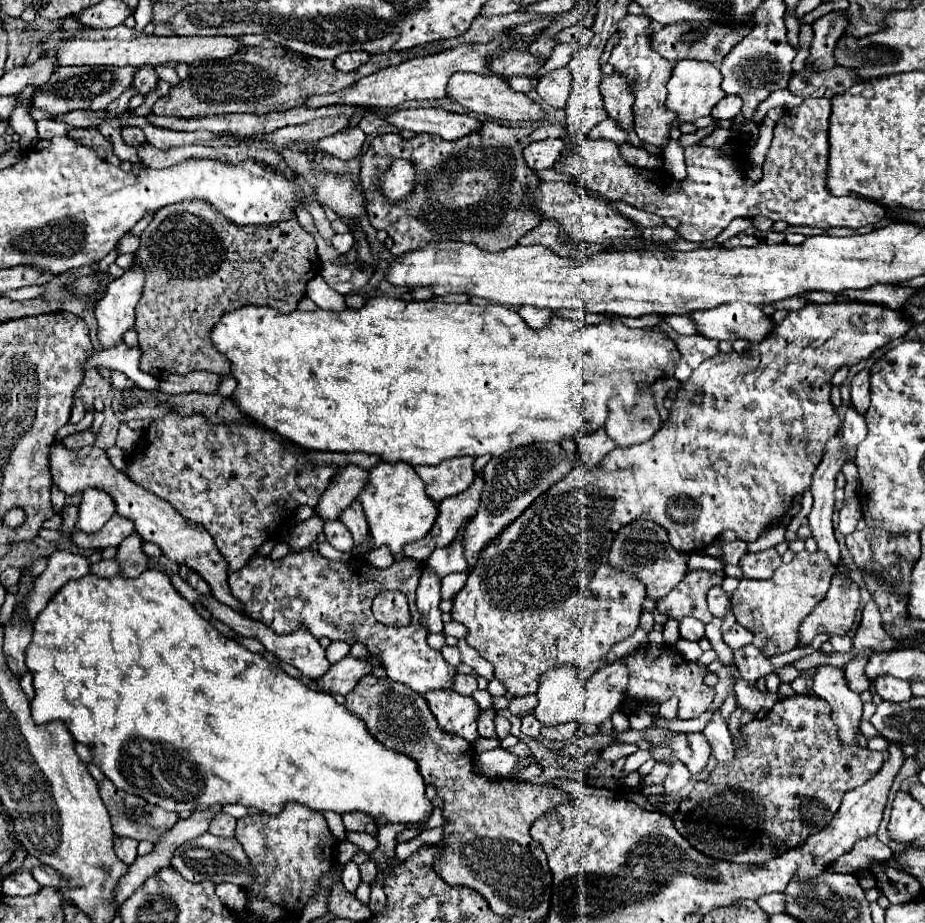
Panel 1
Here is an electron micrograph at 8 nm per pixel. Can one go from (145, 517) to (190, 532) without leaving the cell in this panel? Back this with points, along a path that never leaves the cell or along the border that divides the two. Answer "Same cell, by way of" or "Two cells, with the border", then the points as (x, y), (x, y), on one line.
Same cell, by way of (152, 513), (168, 533)

